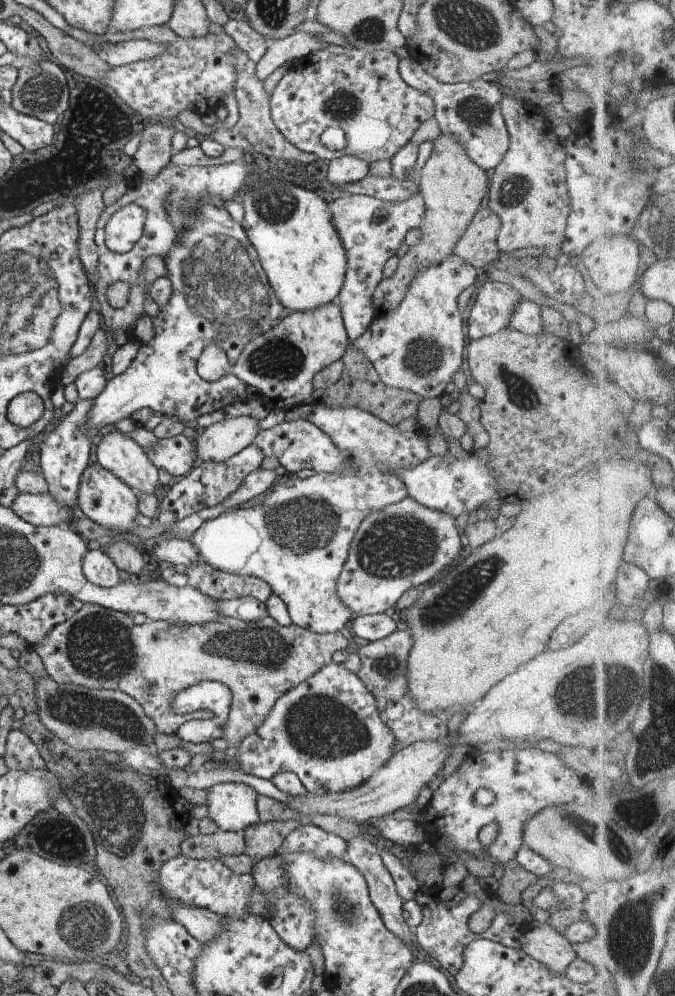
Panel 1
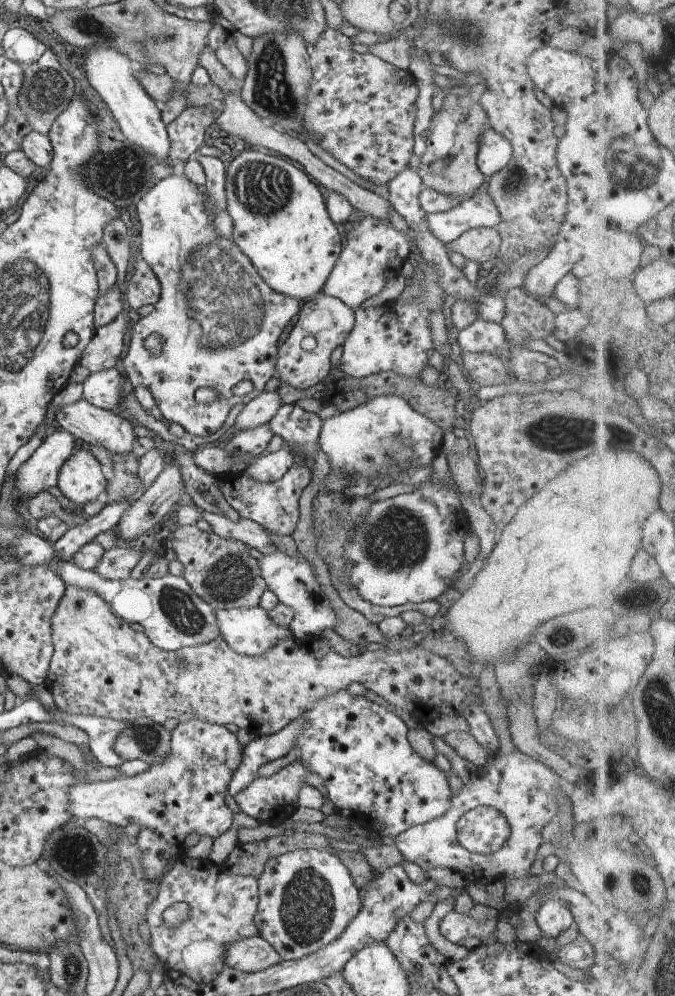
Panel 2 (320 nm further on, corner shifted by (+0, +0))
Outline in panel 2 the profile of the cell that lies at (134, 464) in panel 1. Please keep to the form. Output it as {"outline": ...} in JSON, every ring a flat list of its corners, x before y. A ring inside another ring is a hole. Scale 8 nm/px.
{"outline":[[82,399,78,403,74,402,74,404,68,404,64,408,58,408,56,422,63,430,70,432,72,436,76,436,76,439,90,445,102,446,116,457,126,457,133,452,133,442,137,438,133,430,135,423,122,412,108,411,93,406,88,400]]}

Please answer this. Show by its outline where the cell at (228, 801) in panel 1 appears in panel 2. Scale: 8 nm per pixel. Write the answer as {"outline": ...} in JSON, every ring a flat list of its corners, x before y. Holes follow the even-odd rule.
{"outline":[[295,761,270,776,270,778,256,778,244,790,240,790,234,796,234,800,236,800,240,810,248,817,262,823,266,822,281,826,289,816,293,816,301,810,298,802,298,792,300,792,302,786,306,785,308,772,310,770,302,762]]}

